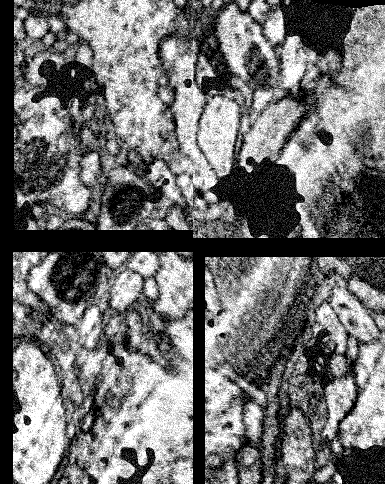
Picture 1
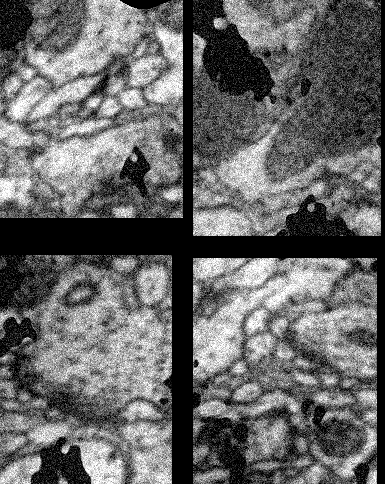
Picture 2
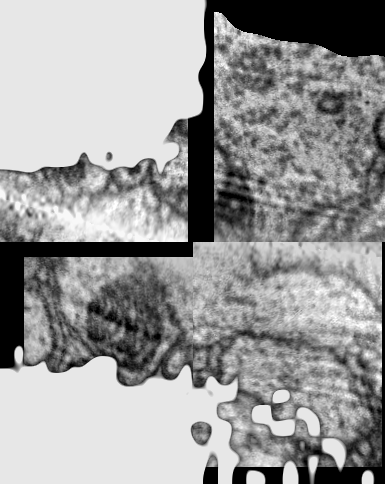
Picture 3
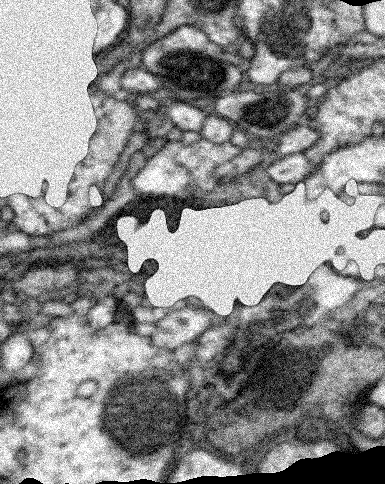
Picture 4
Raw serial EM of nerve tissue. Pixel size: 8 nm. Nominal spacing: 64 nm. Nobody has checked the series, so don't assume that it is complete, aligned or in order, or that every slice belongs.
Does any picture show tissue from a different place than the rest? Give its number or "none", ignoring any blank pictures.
3

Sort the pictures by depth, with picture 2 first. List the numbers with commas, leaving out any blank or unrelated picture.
2, 1, 4

